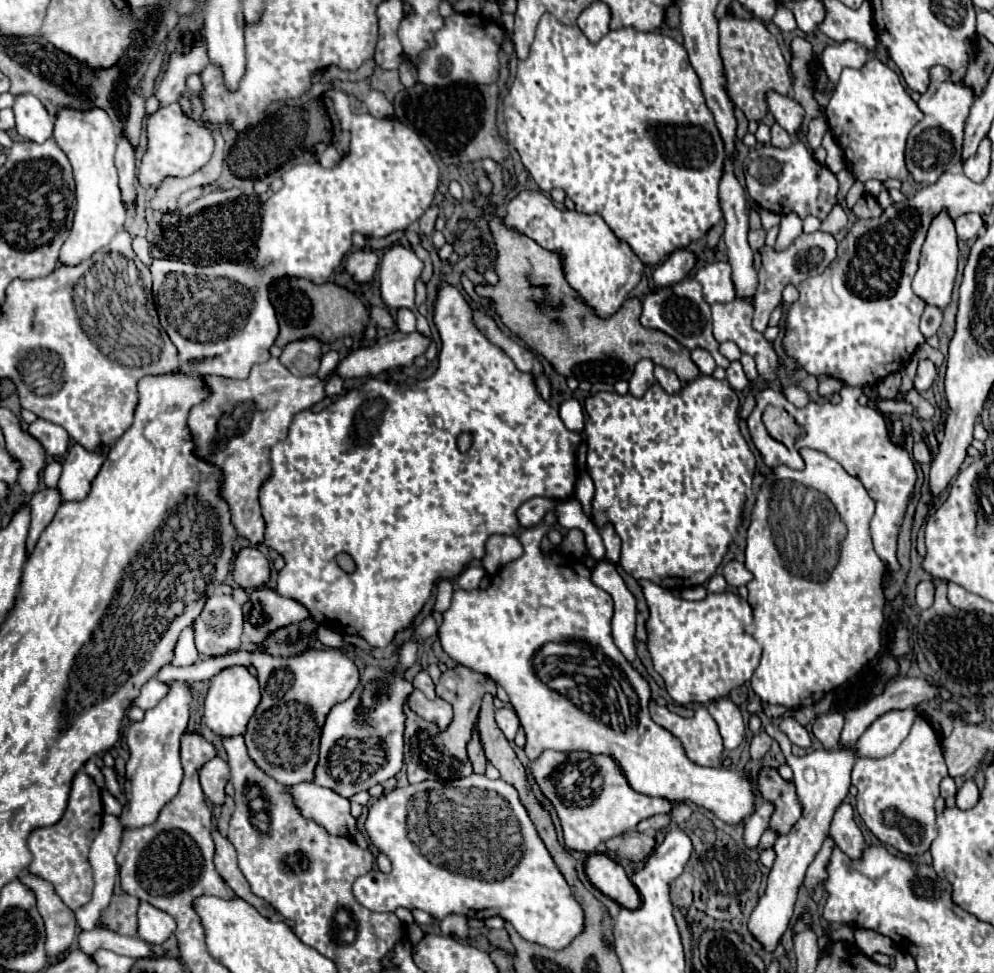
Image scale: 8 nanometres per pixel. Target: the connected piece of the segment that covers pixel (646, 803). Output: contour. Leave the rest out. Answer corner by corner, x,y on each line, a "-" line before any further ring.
543,752
543,756
533,762
533,776
541,792
553,802
557,810
565,846
587,854
593,852
601,842
635,830
641,820
661,812
673,812
683,804
681,800
631,794
631,788
625,776
619,772
615,760
603,754
595,756
589,752

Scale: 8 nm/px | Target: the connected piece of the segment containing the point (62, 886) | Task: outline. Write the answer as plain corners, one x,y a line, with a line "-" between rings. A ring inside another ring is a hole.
79,770
73,778
69,804
67,804
63,818
53,826
33,830
27,840
29,850
33,854
33,860
27,870
31,874
37,874
37,876
49,880
55,886
63,904
67,908
71,908
73,912
91,900
93,872
91,872
91,864
87,860
87,854
89,854
93,838
99,832
103,815
103,802
99,786
95,784
95,780
87,772

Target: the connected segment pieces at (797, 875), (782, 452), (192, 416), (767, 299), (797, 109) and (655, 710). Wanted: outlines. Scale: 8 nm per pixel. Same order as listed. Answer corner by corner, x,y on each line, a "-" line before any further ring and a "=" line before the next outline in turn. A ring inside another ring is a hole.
770,723
765,731
770,737
779,742
787,764
793,770
793,780
797,788
797,796
803,804
803,814
797,820
797,824
791,828
787,836
779,836
773,850
775,850
775,862
769,872
767,890
759,898
759,904
751,912
749,918
749,932
753,938
763,944
765,952
775,952
775,948
781,942
781,936
785,934
789,920
793,916
793,906
797,900
797,892
803,884
803,876
815,854
819,852
823,840
829,834
829,826
833,820
833,814
837,806
843,802
843,798
849,792
851,786
851,768
855,764
855,748
835,748
835,750
815,750
811,756
793,756
791,744
787,736
783,736
779,727
=
767,388
763,392
757,392
757,396
755,396
757,406
751,412
751,416
747,418
747,428
749,428
751,440
753,440
755,448
759,450
763,462
771,468
785,464
789,468
801,470
799,448
807,446
807,448
819,450
819,452
827,454
829,458
837,460
851,476
859,478
863,482
863,486
867,488
869,496
877,504
873,520
871,520
871,538
875,544
875,552
879,554
879,558
885,562
885,566
889,570
897,570
899,568
897,558
895,558
897,532
899,532
907,502
909,502
913,486
915,486
915,466
913,466
909,452
901,446
895,446
889,440
887,426
885,426
881,412
877,412
875,408
869,408
869,406
861,406
857,402
859,396
861,396
859,388
847,388
847,394
843,390
843,400
839,404
821,400
821,402
809,402
803,410
799,410
781,392
-
769,404
783,406
801,428
801,436
795,440
795,446
791,450
785,444
773,440
769,434
765,434
765,424
761,420
761,414
763,414
765,406
769,406
=
269,358
267,362
255,364
251,368
249,378
245,378
245,380
231,380
231,378
223,378
223,376
205,376
205,382
211,388
211,396
207,400
203,400
203,404
197,404
189,412
189,420
187,420
191,434
195,436
195,442
197,442
197,454
205,460
211,460
219,468
223,468
223,474
225,474
223,498
231,504
233,524
241,536
249,538
255,544
261,544
265,524
263,524
263,516
261,516
261,508
259,508
259,488
271,476
271,460
269,460
271,446
275,442
287,438
289,426
301,410
307,410
325,398
327,378
319,378
317,374
297,378
291,372
287,372
287,368
283,368
283,364
277,358
=
813,232
813,234
801,234
795,242
791,242
791,246
783,252
775,252
773,248
763,246
761,248
763,254
763,266
759,270
759,284
757,284
757,292
755,292
755,314
753,314
753,328
759,332
765,332
769,316
773,312
773,308
777,304
783,302
781,292
787,284
799,286
805,278
823,274
825,268
837,258
837,242
831,234
825,232
=
771,90
771,92
767,92
767,106
769,106
769,112
775,116
779,126
783,126
791,134
797,132
797,128
801,126
803,114
805,114
803,106
797,100
=
651,702
649,706
651,718
675,734
679,742
683,744
687,756
697,766
721,766
721,754
723,754
723,742
719,728
713,720
713,716
707,712
707,708
699,708
693,718
681,718
667,708
657,706

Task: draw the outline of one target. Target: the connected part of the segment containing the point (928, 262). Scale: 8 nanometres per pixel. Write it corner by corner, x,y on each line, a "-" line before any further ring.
941,210
933,220
927,230
927,238
921,248
921,258
919,258
919,270
913,280
913,290
917,296
921,296
927,304
939,306
941,310
949,304
951,292
953,292
953,282
957,274
957,260
959,260
959,250
957,250
957,234
953,226
953,218
947,214
947,210

